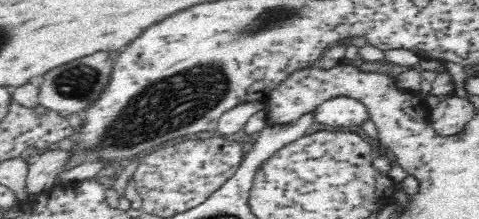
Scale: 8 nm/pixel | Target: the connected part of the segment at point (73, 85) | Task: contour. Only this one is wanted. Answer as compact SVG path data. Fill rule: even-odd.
M95 53L93 57L85 57L81 61L71 61L48 71L42 75L41 83L38 86L40 105L45 110L52 111L65 119L75 113L93 108L93 105L100 101L99 97L103 95L111 81L113 58L109 57L109 53Z

